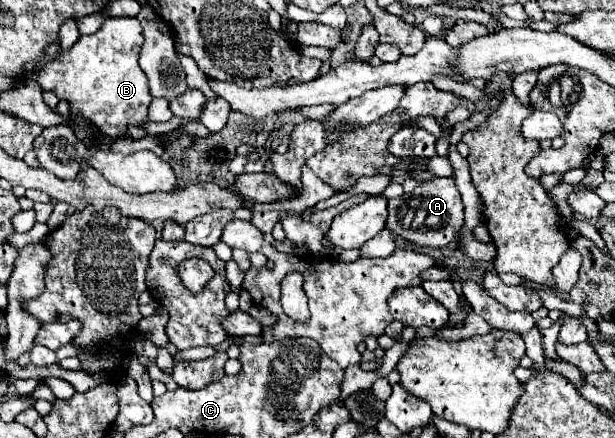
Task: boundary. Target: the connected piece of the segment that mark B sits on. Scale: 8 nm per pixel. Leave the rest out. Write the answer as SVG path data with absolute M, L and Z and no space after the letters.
M105 18L95 34L81 36L61 60L47 62L37 82L43 90L53 90L57 98L69 100L71 114L89 118L111 138L123 138L129 126L149 120L149 104L153 100L147 76L137 64L141 44L143 26L137 18Z

